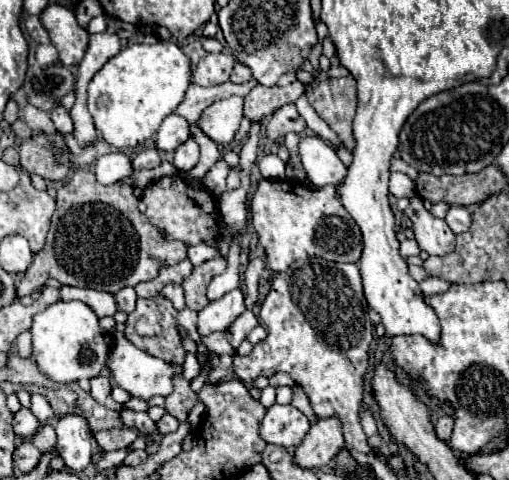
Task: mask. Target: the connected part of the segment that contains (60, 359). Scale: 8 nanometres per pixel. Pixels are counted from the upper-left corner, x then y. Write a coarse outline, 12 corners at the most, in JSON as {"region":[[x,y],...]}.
{"region":[[83,302],[31,324],[31,360],[71,384],[99,376],[111,336]]}

